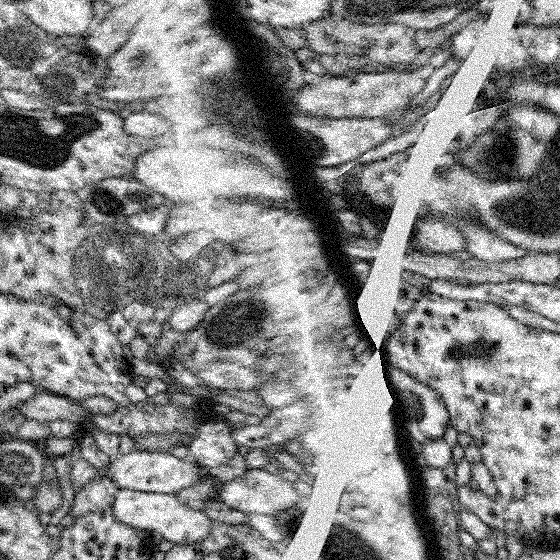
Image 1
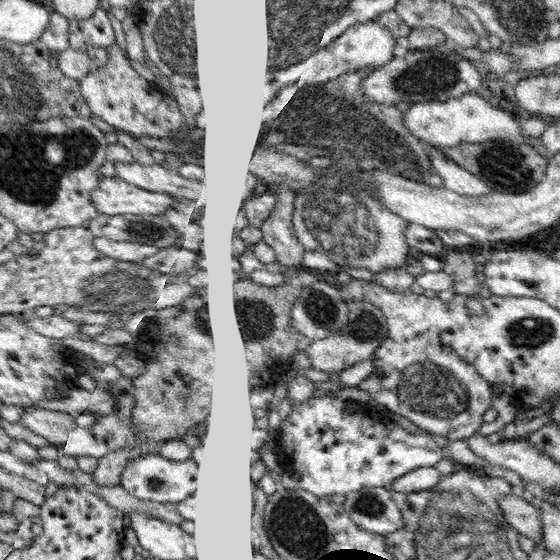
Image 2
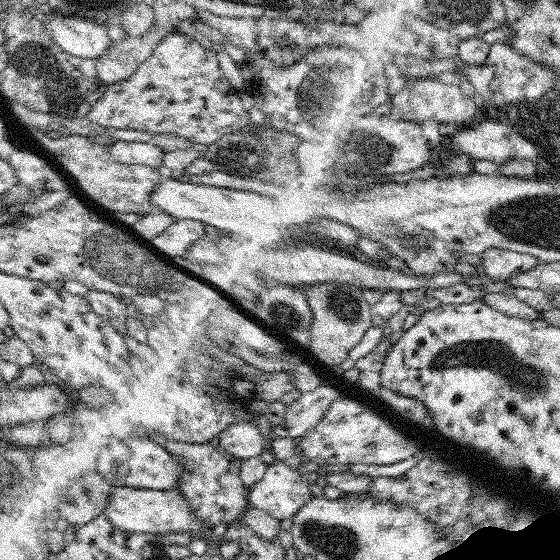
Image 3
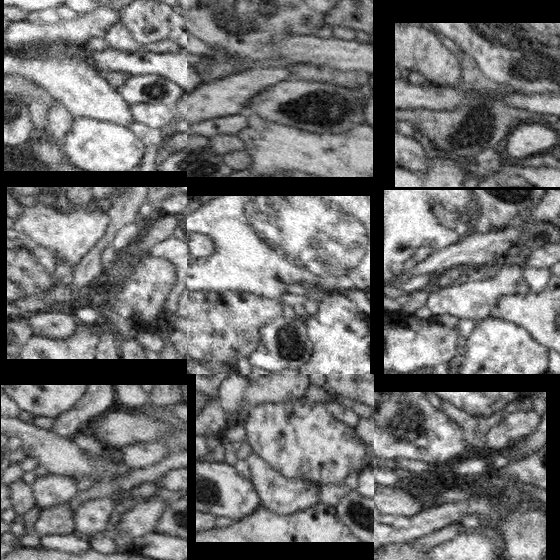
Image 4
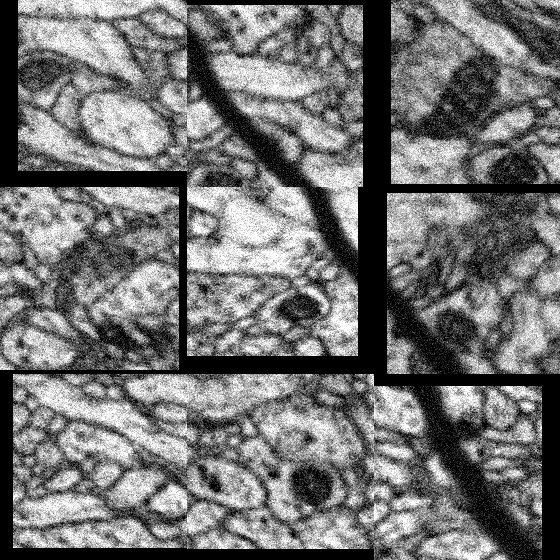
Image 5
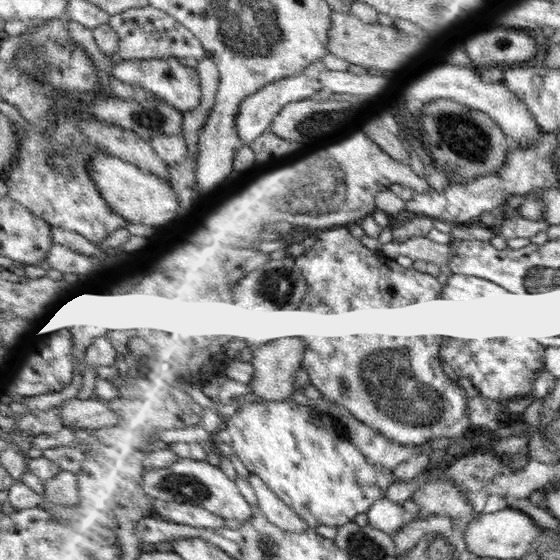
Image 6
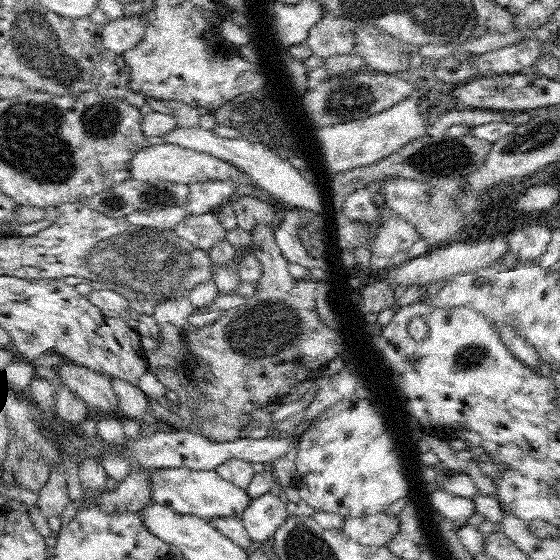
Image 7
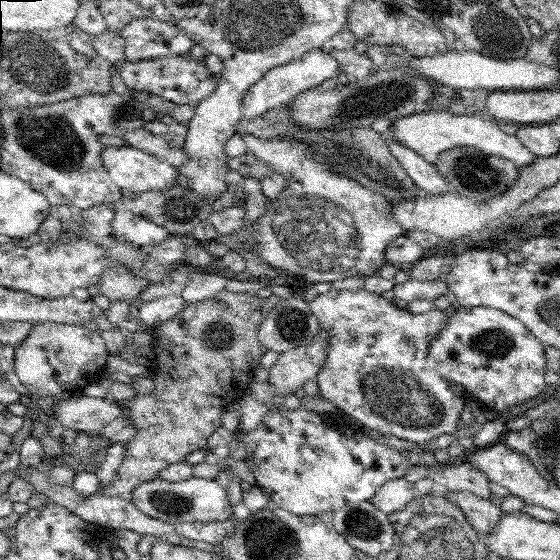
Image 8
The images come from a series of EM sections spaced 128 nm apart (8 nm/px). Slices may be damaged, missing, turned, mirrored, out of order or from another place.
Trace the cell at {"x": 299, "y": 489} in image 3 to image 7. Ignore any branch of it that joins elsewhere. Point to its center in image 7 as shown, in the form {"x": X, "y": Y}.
{"x": 265, "y": 516}

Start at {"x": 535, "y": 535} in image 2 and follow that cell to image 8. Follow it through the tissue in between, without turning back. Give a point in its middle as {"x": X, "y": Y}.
{"x": 486, "y": 517}

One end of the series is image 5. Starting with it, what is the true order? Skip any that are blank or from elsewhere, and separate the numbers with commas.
5, 4, 6, 8, 2, 7, 1, 3

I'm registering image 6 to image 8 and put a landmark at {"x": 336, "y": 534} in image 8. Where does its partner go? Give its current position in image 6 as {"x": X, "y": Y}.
{"x": 336, "y": 553}

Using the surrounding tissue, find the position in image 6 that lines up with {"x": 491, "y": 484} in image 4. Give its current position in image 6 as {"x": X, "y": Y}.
{"x": 502, "y": 461}

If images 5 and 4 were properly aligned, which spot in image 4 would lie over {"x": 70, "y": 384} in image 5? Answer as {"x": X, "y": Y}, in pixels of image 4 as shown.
{"x": 51, "y": 433}

